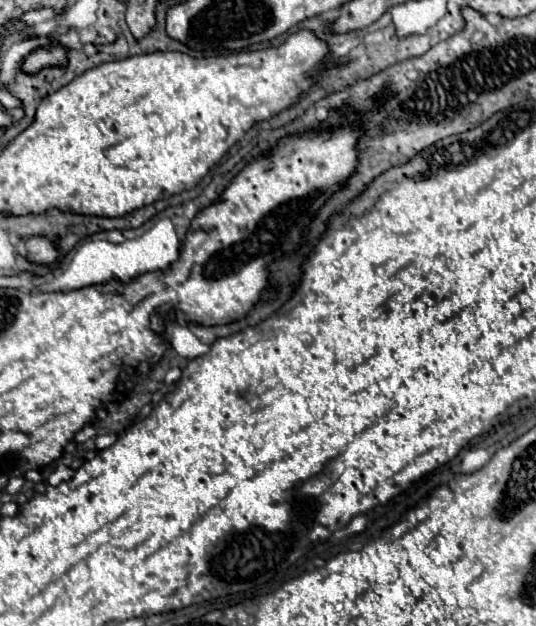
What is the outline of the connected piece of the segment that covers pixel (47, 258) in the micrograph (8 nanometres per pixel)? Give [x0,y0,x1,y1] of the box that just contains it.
[25,236,57,264]

